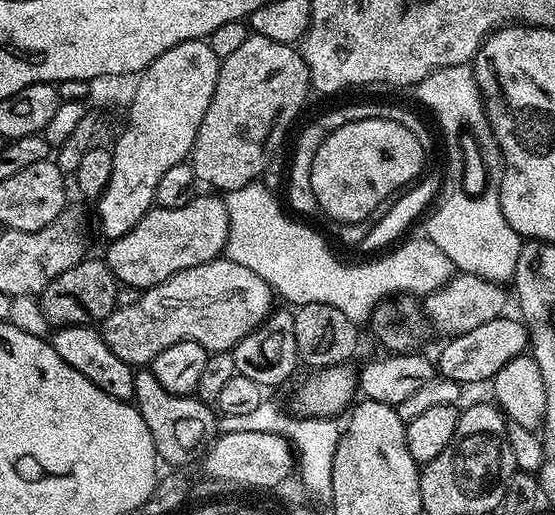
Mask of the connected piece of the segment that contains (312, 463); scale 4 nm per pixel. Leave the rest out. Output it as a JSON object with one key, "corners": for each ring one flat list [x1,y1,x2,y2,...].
{"corners":[[264,400,261,408,249,412,249,416,223,416,218,419,217,426,223,432,273,432,282,434,293,447,297,459,297,470,303,473,303,482,311,486,315,494,324,493,331,484,331,461,339,443,341,426,335,418,308,418,294,416,290,418,279,406,274,406,271,400]]}

